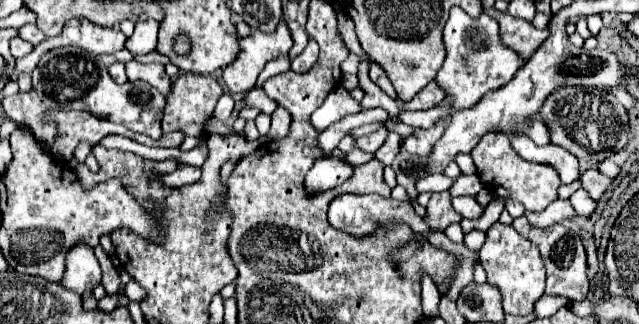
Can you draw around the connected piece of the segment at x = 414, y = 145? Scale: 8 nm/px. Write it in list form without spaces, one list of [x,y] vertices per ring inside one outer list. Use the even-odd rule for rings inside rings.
[[[440,122],[430,130],[418,130],[414,136],[404,140],[404,146],[406,146],[406,150],[410,154],[428,158],[432,154],[432,150],[434,150],[434,144],[442,138],[442,134],[444,134],[444,124]]]

